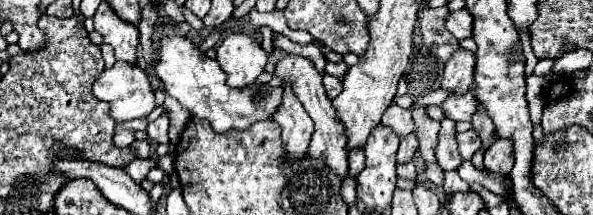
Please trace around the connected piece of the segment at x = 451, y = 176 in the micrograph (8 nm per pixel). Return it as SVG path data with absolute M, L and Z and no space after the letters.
M447 171L443 181L443 191L455 193L455 191L471 191L471 187L457 175L457 171Z

